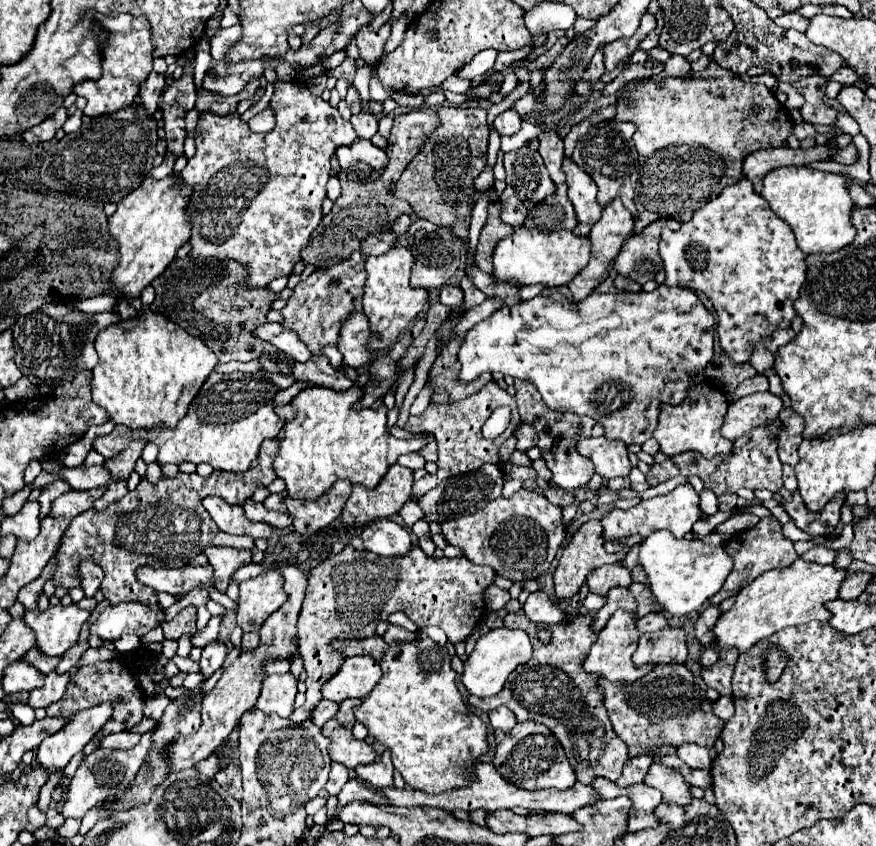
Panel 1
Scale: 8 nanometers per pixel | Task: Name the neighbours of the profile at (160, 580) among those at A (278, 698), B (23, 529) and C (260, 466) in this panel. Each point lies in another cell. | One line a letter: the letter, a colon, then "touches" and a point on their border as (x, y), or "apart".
A: apart
B: apart
C: touches (154, 566)

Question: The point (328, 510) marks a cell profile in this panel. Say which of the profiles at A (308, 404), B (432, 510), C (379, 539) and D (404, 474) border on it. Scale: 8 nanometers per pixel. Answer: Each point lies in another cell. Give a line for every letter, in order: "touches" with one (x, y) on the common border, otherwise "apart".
A: touches (322, 494)
B: apart
C: apart
D: touches (346, 502)

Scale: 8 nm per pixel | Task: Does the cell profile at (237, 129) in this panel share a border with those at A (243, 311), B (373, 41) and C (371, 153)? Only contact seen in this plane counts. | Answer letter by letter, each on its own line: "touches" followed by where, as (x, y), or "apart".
A: touches (236, 261)
B: apart
C: touches (345, 144)

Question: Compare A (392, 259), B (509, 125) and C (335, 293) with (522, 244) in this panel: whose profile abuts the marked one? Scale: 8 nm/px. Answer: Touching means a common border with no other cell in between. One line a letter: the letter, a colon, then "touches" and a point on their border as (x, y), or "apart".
A: apart
B: apart
C: apart

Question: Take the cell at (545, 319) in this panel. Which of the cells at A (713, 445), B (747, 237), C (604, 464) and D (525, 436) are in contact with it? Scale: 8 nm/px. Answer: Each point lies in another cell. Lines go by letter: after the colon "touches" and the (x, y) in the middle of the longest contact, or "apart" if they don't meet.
A: touches (673, 404)
B: touches (677, 286)
C: touches (615, 440)
D: apart

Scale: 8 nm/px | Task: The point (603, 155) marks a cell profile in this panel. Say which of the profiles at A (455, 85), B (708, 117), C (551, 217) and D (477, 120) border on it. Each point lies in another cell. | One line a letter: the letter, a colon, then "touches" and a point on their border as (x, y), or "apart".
A: apart
B: touches (637, 160)
C: apart
D: apart

